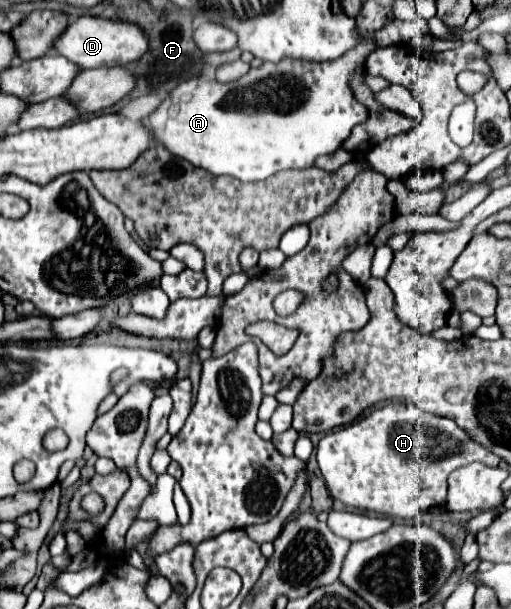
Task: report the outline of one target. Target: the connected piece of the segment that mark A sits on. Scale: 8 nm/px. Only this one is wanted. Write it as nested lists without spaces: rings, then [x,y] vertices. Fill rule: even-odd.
[[[371,41],[357,45],[354,49],[348,51],[342,57],[334,61],[326,61],[320,63],[310,63],[310,61],[302,61],[302,59],[282,59],[280,63],[262,63],[260,67],[252,67],[244,77],[230,81],[230,83],[220,83],[220,81],[210,81],[206,77],[198,77],[198,79],[188,79],[184,83],[180,83],[174,91],[172,97],[166,99],[152,115],[150,115],[150,129],[154,131],[156,139],[170,149],[170,153],[184,157],[186,161],[190,161],[196,167],[202,167],[206,171],[210,171],[212,175],[232,175],[236,179],[240,179],[242,183],[254,183],[254,181],[266,181],[266,177],[272,177],[274,173],[280,171],[290,171],[290,169],[310,169],[314,167],[316,157],[320,155],[332,155],[336,153],[342,143],[350,137],[352,127],[356,127],[358,123],[368,119],[368,111],[364,105],[360,105],[348,85],[348,79],[351,79],[354,69],[360,65],[364,65],[368,55],[376,49],[376,45]]]

